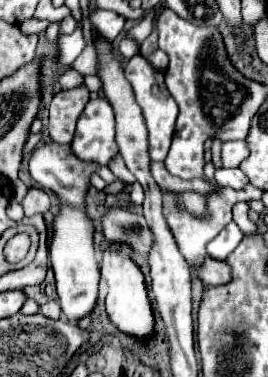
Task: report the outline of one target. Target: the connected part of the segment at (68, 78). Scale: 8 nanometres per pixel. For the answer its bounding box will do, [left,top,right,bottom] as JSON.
[60,69,84,89]

